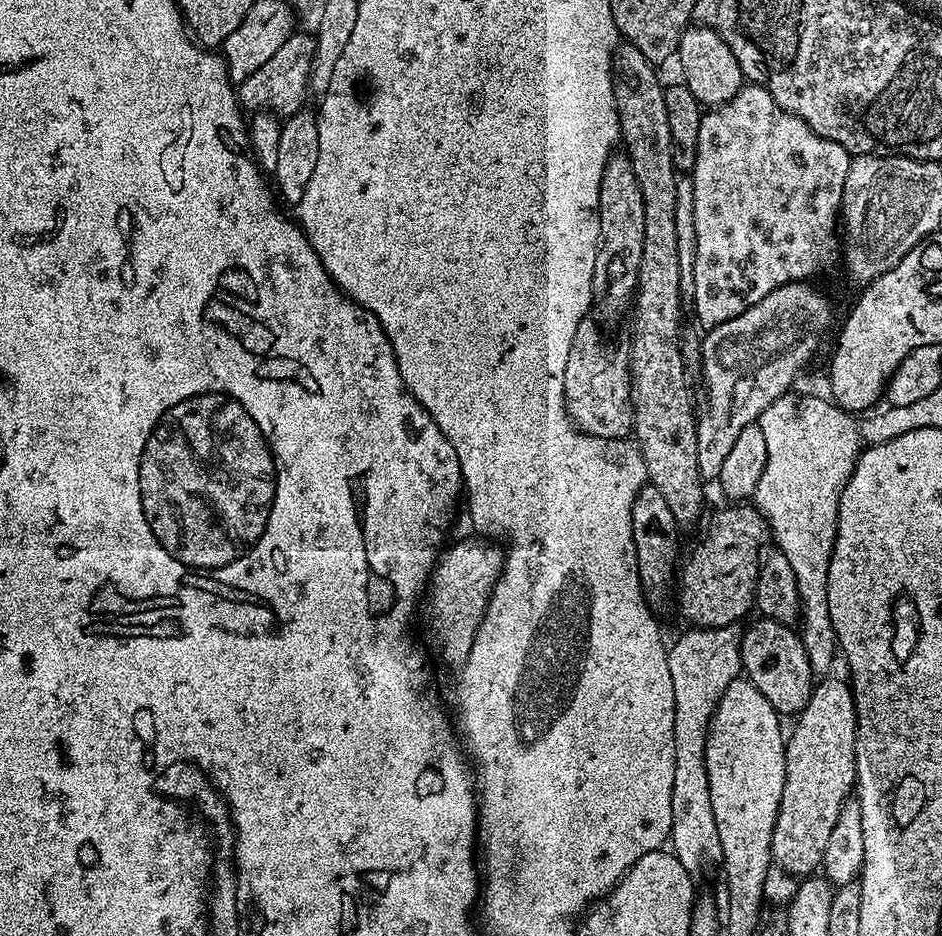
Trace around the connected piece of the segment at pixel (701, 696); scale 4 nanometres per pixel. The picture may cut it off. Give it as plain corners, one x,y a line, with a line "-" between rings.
695,626
687,629
676,641
667,645
668,661
670,662
670,678
674,682
674,794
672,795
672,835
670,837
671,851
682,862
682,866
686,866
686,870
693,874
699,874
711,860
719,861
722,853
720,843
718,842
718,826
714,822
714,810
710,806
710,784
708,775
706,774
706,738
708,737
708,723
712,720
712,714
716,711
716,703
720,700
726,686
734,679
741,675
740,667
740,638
741,629
736,626
726,628
697,628

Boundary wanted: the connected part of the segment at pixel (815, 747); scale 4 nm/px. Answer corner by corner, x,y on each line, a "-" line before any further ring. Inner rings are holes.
836,674
825,675
821,680
824,681
813,687
810,702
795,717
796,725
786,736
786,786
782,786
778,822
774,822
773,861
797,876
811,875
821,867
834,822
838,822
838,814
856,786
856,703
852,685
847,679
839,680

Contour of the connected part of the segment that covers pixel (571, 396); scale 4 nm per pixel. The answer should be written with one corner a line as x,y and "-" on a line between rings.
585,318
575,325
564,371
564,404
579,431
607,440
623,440
634,432
628,354
624,350
616,352
612,344
604,344
604,336
595,323
595,319

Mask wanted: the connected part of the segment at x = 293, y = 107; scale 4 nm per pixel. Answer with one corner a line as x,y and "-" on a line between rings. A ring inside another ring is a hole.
297,31
291,35
284,45
258,70
245,81
238,84
238,99
241,109
249,113
275,113
277,117
287,118
305,107
304,94
310,90
312,79
312,59
316,53
316,42
311,35

